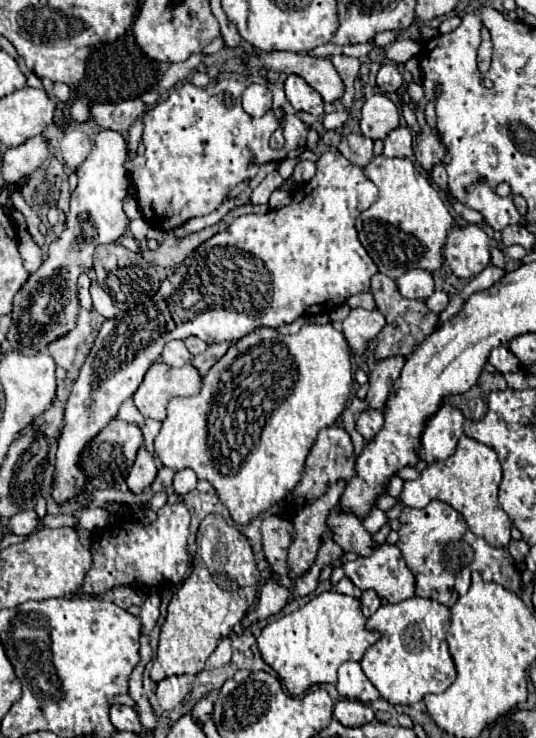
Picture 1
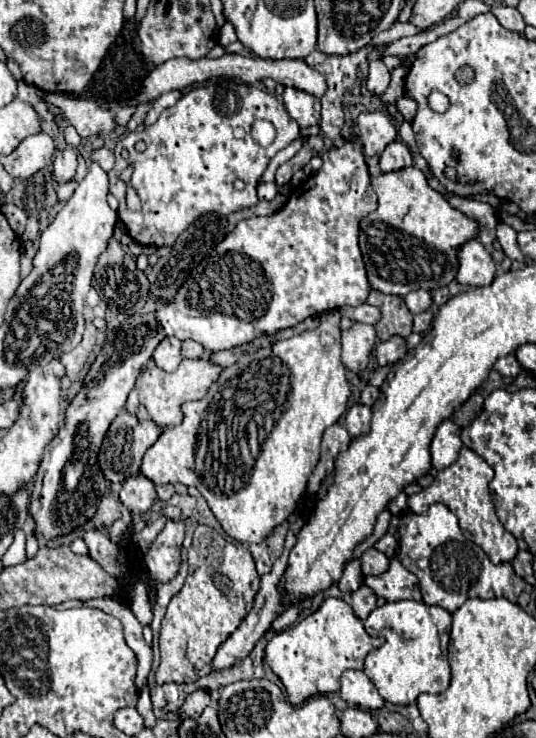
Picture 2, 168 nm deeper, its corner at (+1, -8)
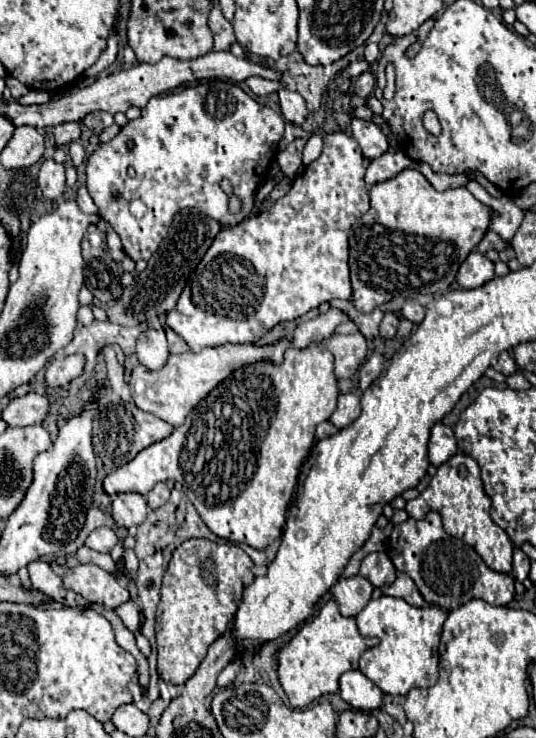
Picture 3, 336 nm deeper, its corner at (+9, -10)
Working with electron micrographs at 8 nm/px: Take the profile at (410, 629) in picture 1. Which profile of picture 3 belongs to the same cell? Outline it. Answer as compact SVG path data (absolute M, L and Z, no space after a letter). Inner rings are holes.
M380 595L372 599L358 615L358 631L366 637L378 637L380 643L366 649L360 657L360 671L384 693L406 695L412 687L432 687L438 681L438 643L446 613L440 607L412 607L400 597Z

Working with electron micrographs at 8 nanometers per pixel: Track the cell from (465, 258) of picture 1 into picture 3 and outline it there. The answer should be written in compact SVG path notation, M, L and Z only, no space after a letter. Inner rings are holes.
M472 251L466 261L460 265L460 271L456 275L458 283L464 289L474 289L484 285L494 277L494 263L488 261L480 251Z

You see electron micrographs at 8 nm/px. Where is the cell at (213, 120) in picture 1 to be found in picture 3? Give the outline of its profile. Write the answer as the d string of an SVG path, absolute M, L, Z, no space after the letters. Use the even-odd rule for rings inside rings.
M202 81L194 87L186 87L176 93L152 97L138 119L128 121L112 141L98 145L98 149L88 157L86 163L86 187L98 207L98 215L106 219L120 235L124 253L132 261L148 261L166 237L172 217L184 207L196 207L204 215L210 215L212 219L222 223L222 227L230 227L248 219L250 211L254 209L254 195L260 183L266 179L268 169L272 167L272 159L262 161L262 157L266 153L274 155L274 149L280 143L282 135L284 119L278 111L260 105L256 99L252 99L248 93L244 93L238 85L230 81ZM128 141L132 141L134 145L128 147ZM222 179L228 179L232 183L232 191L240 195L244 203L242 213L228 213L228 195L220 187ZM114 193L120 193L120 197L114 197ZM134 199L142 199L148 207L142 219L132 217L128 211L128 205Z

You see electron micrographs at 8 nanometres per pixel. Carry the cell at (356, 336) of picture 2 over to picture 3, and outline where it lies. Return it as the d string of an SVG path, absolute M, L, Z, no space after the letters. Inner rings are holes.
M362 333L332 335L326 341L326 349L334 355L334 375L338 379L354 377L368 353L366 339Z

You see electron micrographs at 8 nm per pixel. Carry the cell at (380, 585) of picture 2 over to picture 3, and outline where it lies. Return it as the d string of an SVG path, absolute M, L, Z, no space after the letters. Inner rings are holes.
M398 573L396 581L388 587L382 589L384 595L394 595L394 597L402 597L404 601L408 601L414 607L428 607L430 603L426 603L426 599L422 599L420 591L416 589L414 581L406 575L406 573Z

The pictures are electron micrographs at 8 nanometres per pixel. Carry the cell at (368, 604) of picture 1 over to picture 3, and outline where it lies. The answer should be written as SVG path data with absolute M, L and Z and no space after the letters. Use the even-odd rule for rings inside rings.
M354 575L354 577L340 577L332 591L334 591L334 599L340 605L340 613L344 617L356 617L362 607L366 607L366 603L372 599L372 583L362 577L362 575Z

